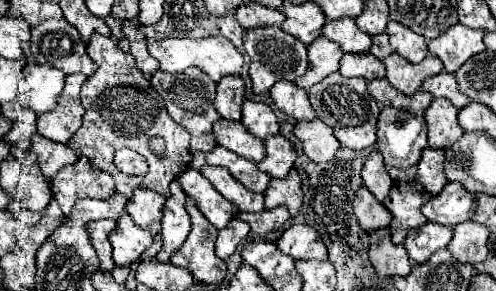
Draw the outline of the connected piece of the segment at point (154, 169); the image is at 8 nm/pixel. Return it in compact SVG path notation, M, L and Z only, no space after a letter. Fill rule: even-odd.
M94 34L86 46L88 56L98 64L98 70L84 82L80 98L86 108L84 122L80 130L74 134L74 138L68 142L78 156L86 156L90 164L96 170L108 172L114 182L116 190L130 200L132 192L144 184L148 190L154 190L162 196L170 196L170 182L182 174L188 168L190 160L190 150L188 142L190 136L184 128L180 128L166 112L162 96L150 86L150 82L144 78L144 74L136 68L134 58L128 52L122 52L116 42L112 42L106 36ZM152 136L162 136L166 140L166 162L148 162L150 170L146 176L128 176L120 172L114 166L114 152L120 148L130 148L136 152L146 152L148 138Z

